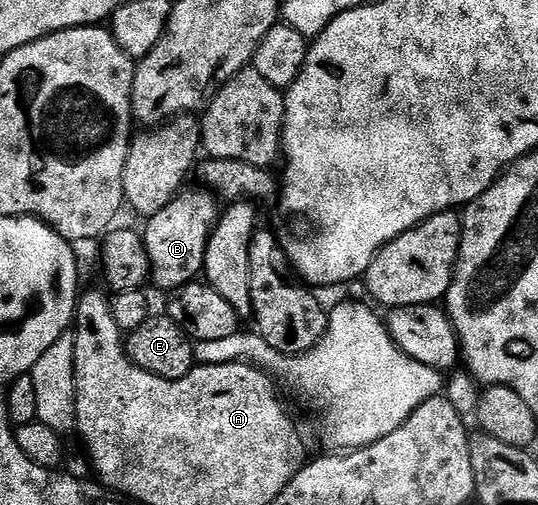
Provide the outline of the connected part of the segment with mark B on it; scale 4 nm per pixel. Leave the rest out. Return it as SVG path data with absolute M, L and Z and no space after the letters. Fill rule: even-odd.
M187 188L179 193L172 203L168 203L168 207L164 207L164 211L145 222L144 240L150 260L152 285L154 281L155 287L163 291L178 289L203 272L206 248L220 216L220 201L210 189L199 188Z

